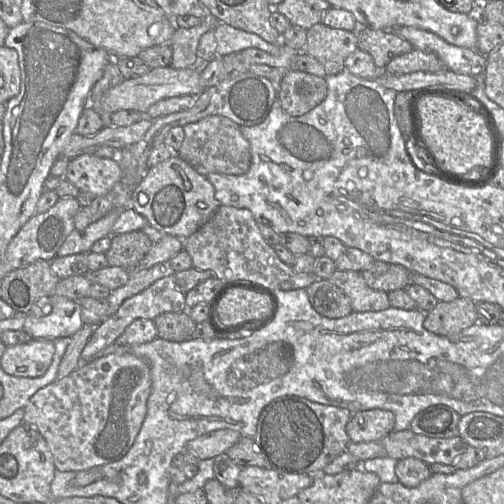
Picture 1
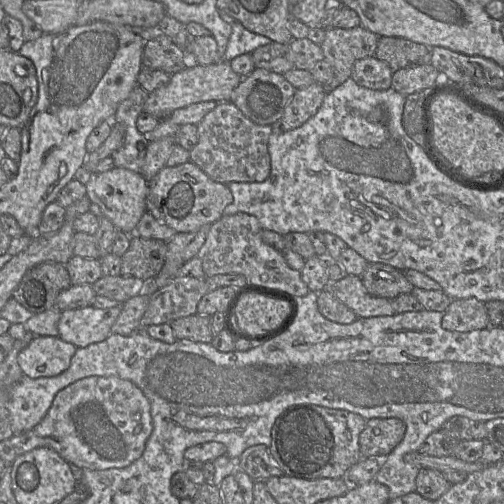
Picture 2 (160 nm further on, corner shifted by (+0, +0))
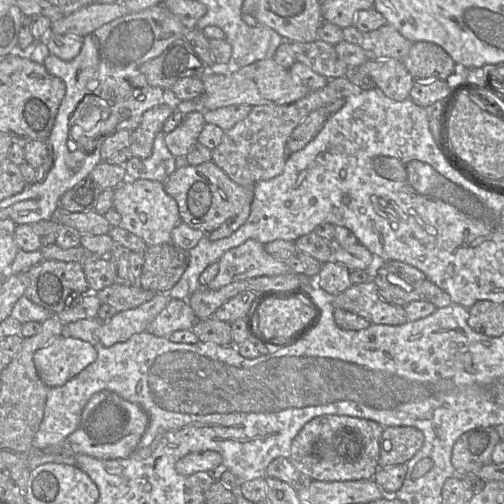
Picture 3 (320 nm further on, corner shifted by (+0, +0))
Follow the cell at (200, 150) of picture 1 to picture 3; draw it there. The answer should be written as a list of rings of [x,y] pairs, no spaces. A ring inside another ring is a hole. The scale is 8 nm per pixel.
[[[345,77],[329,79],[327,85],[311,91],[289,105],[253,106],[246,118],[225,131],[219,146],[212,150],[212,162],[230,179],[244,188],[280,175],[285,167],[285,146],[292,131],[314,110],[326,107],[339,98],[357,95],[362,89]]]

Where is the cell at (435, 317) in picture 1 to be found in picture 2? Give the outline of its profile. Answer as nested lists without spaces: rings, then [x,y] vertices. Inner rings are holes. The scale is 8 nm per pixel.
[[[476,298],[453,299],[443,312],[441,325],[453,332],[471,332],[490,326],[485,304]]]

